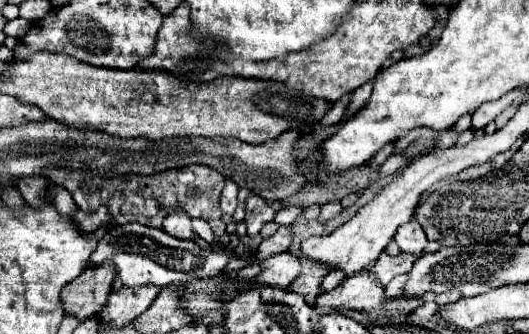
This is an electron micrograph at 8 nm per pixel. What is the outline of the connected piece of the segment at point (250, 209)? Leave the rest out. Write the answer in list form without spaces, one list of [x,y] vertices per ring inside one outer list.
[[[251,193],[247,197],[247,215],[245,215],[247,233],[257,235],[261,231],[263,223],[273,221],[273,219],[275,219],[275,209],[265,199],[259,199],[259,195]]]

